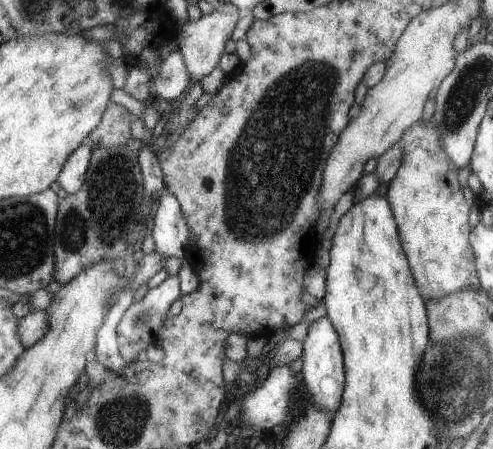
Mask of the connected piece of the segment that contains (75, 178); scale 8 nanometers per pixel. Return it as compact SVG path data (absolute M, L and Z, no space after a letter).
M85 140L67 158L65 165L62 167L62 173L58 175L57 179L57 184L67 195L78 193L86 183L86 173L90 166L92 153L92 144L89 140Z

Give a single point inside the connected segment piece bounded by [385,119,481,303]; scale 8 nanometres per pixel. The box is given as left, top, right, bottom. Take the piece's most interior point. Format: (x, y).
(431, 213)

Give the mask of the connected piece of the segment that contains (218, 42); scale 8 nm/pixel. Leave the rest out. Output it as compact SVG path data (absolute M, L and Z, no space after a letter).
M219 2L217 8L207 15L201 15L195 22L187 21L177 32L178 50L185 63L190 80L199 80L209 74L217 66L219 58L224 53L225 42L230 39L233 28L239 20L238 9L233 4Z

